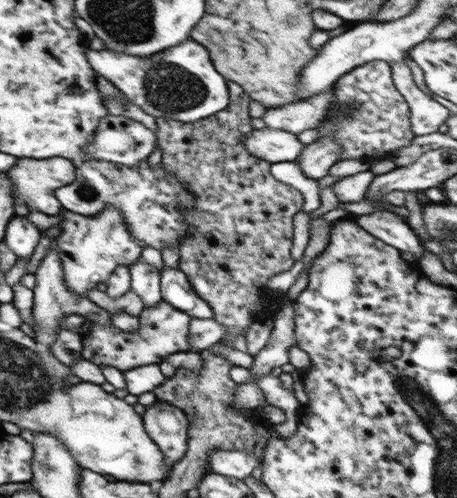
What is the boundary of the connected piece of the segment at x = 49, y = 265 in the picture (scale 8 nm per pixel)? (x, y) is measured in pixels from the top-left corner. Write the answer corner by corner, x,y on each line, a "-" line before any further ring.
51,240
50,251
46,254
42,262
34,273
36,282
33,288
33,315
35,318
35,326
32,326
37,334
34,338
40,346
46,349
46,352
51,353
50,345
56,340
58,331
54,328
59,328
60,319
66,315
79,314
85,316
89,322
103,324
104,326
113,325
111,314
97,304
94,304
88,297
75,294
65,286
65,278
63,278
63,268
60,262
59,254
57,253
57,240

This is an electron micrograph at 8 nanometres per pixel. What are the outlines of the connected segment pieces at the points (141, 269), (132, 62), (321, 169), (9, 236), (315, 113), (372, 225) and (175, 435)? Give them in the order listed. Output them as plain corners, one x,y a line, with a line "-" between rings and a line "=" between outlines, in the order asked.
141,258
129,267
131,272
131,291
137,294
145,308
156,306
161,297
161,272
=
188,39
172,48
157,52
147,57
132,56
125,52
114,52
108,49
100,51
90,47
85,50
86,58
96,72
120,89
132,104
139,106
146,114
156,118
196,122
224,110
229,103
227,80
214,68
209,51
195,40
=
322,136
303,149
296,164
308,178
314,180
324,178
330,167
340,161
339,144
333,136
=
15,215
6,227
3,241
17,258
29,258
34,254
41,236
41,230
36,228
26,216
=
334,85
326,92
311,96
311,98
306,98
302,101
294,101
293,103
288,103
276,108
266,109
262,120
264,120
267,127
286,130
296,135
300,134
300,132
304,132
304,130
308,128
316,128
318,125
321,125
322,121
325,121
328,107
333,101
333,88
=
384,207
369,215
358,215
354,221
378,240
397,248
402,253
413,254
416,263
425,253
422,242
410,228
406,218
=
155,400
142,416
148,437
160,448
167,468
180,462
188,446
190,422
182,410

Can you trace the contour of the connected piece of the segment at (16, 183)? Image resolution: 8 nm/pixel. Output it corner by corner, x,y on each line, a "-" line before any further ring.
60,157
44,160
18,158
18,162
5,173
11,182
15,204
24,203
30,206
32,210
55,216
62,210
61,202
55,195
56,189
76,180
75,168
76,166
70,160

